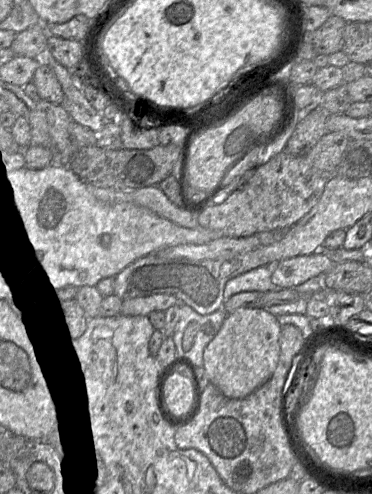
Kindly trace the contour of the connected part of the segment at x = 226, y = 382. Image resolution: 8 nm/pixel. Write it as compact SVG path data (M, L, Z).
M238 308L227 315L215 337L203 352L203 368L209 383L215 385L227 398L242 399L265 384L273 375L280 355L281 325L277 317L265 308Z

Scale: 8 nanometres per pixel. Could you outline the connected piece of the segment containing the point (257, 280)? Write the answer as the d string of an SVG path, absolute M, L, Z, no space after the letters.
M272 262L266 266L260 266L230 279L224 288L224 301L240 292L268 292L280 291L280 288L272 283L271 275L279 262Z

